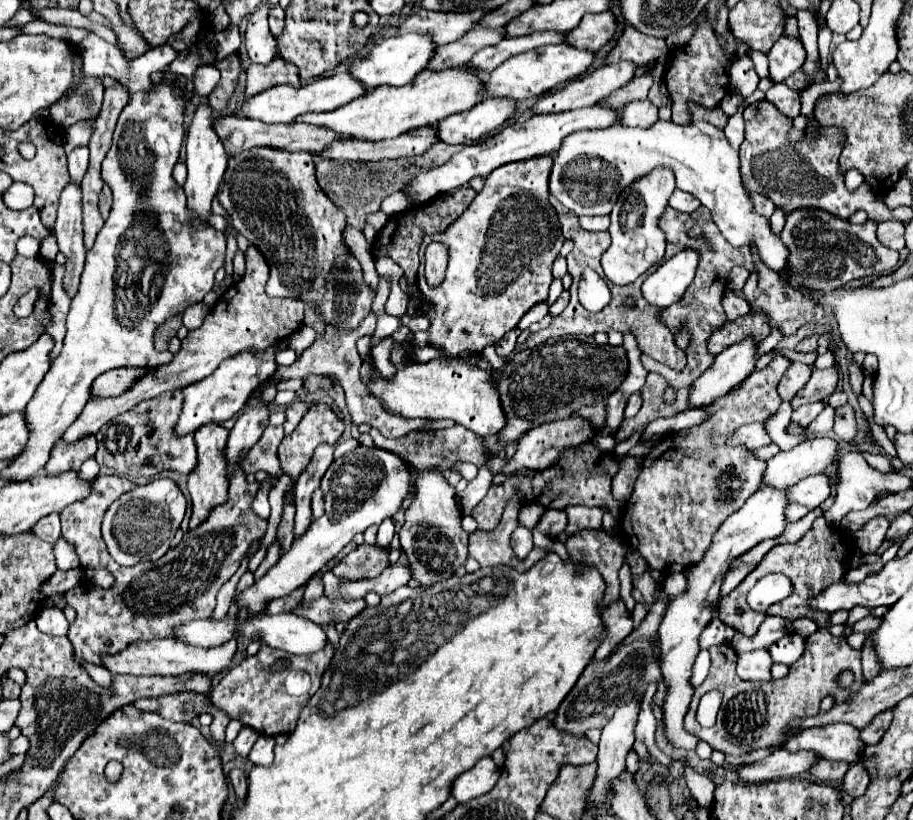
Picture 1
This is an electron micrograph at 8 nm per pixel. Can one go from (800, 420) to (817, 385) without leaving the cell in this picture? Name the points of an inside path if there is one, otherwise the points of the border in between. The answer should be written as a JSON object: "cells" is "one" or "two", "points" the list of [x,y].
{"cells":"two","points":[[794,409],[798,409],[800,406],[809,403],[816,403],[821,401],[826,402]]}

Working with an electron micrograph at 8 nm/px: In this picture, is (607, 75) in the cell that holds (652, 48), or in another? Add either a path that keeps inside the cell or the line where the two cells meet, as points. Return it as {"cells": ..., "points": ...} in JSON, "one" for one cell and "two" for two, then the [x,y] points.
{"cells":"two","points":[[606,65],[615,64],[621,61],[630,61],[633,62],[637,67]]}

